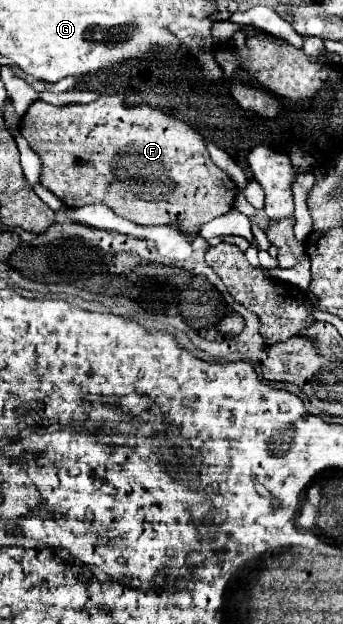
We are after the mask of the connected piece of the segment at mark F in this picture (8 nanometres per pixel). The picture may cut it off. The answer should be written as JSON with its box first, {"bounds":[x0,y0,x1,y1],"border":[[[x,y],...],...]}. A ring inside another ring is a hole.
{"bounds":[19,95,237,235],"border":[[[101,95],[97,101],[87,103],[87,105],[75,103],[75,105],[63,105],[63,107],[57,107],[57,105],[51,105],[47,101],[37,99],[35,103],[29,105],[27,113],[21,117],[19,131],[27,139],[29,147],[41,159],[41,185],[47,187],[51,193],[55,193],[67,207],[83,207],[83,205],[91,205],[91,203],[103,203],[109,209],[113,209],[117,215],[121,215],[121,217],[125,217],[125,219],[129,219],[137,225],[171,225],[173,223],[173,225],[179,225],[185,233],[195,235],[203,223],[227,213],[233,207],[233,201],[235,201],[235,195],[237,195],[237,185],[231,181],[231,177],[227,173],[223,173],[211,161],[207,147],[205,147],[205,139],[193,127],[189,127],[185,121],[179,121],[177,117],[163,113],[161,109],[153,109],[149,105],[129,107],[129,105],[125,105],[125,101],[119,95]]]}

